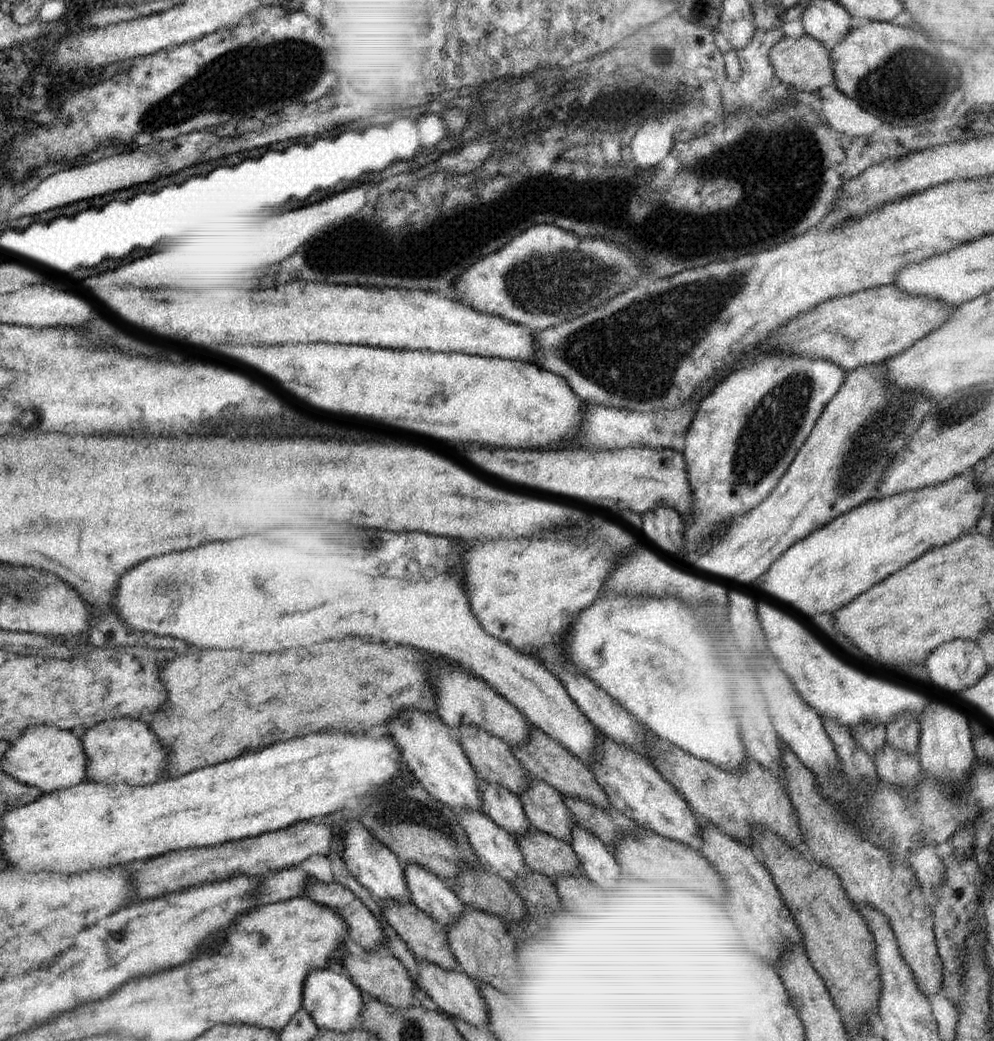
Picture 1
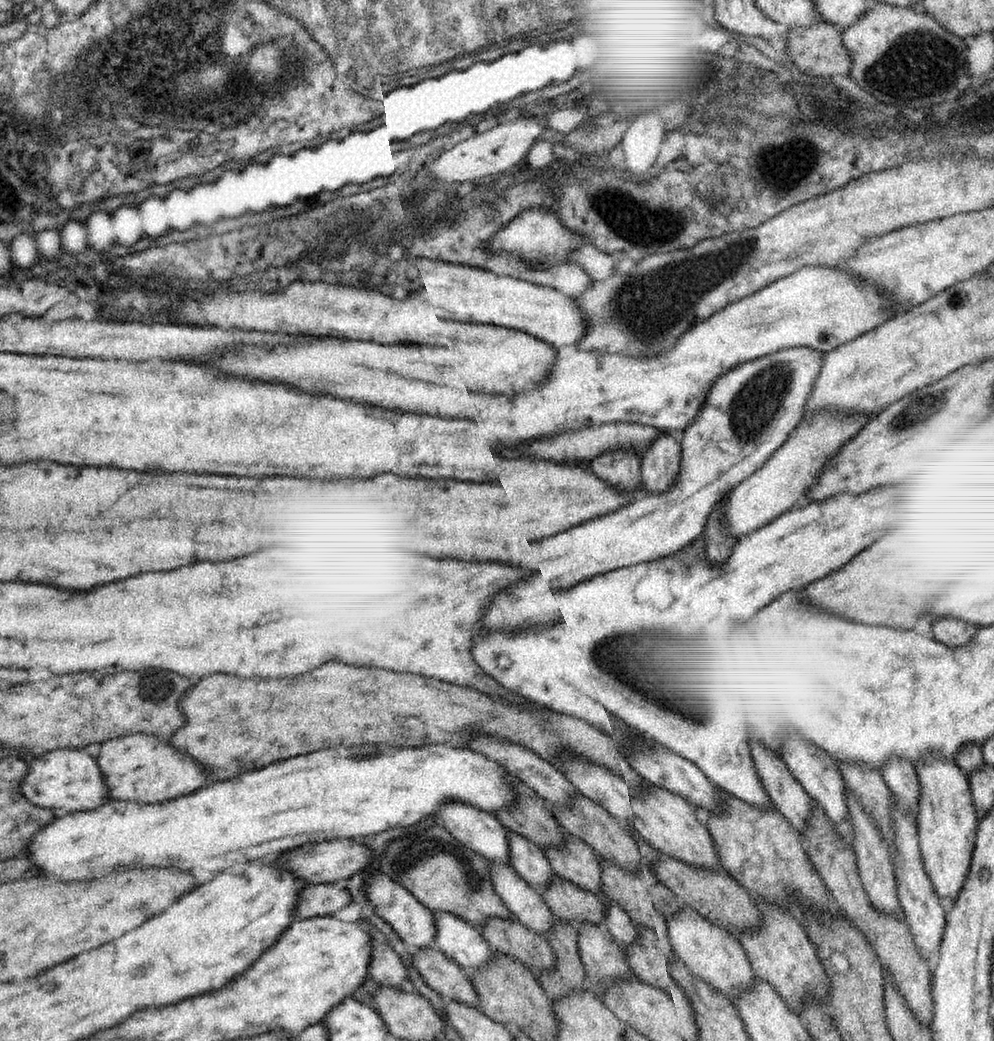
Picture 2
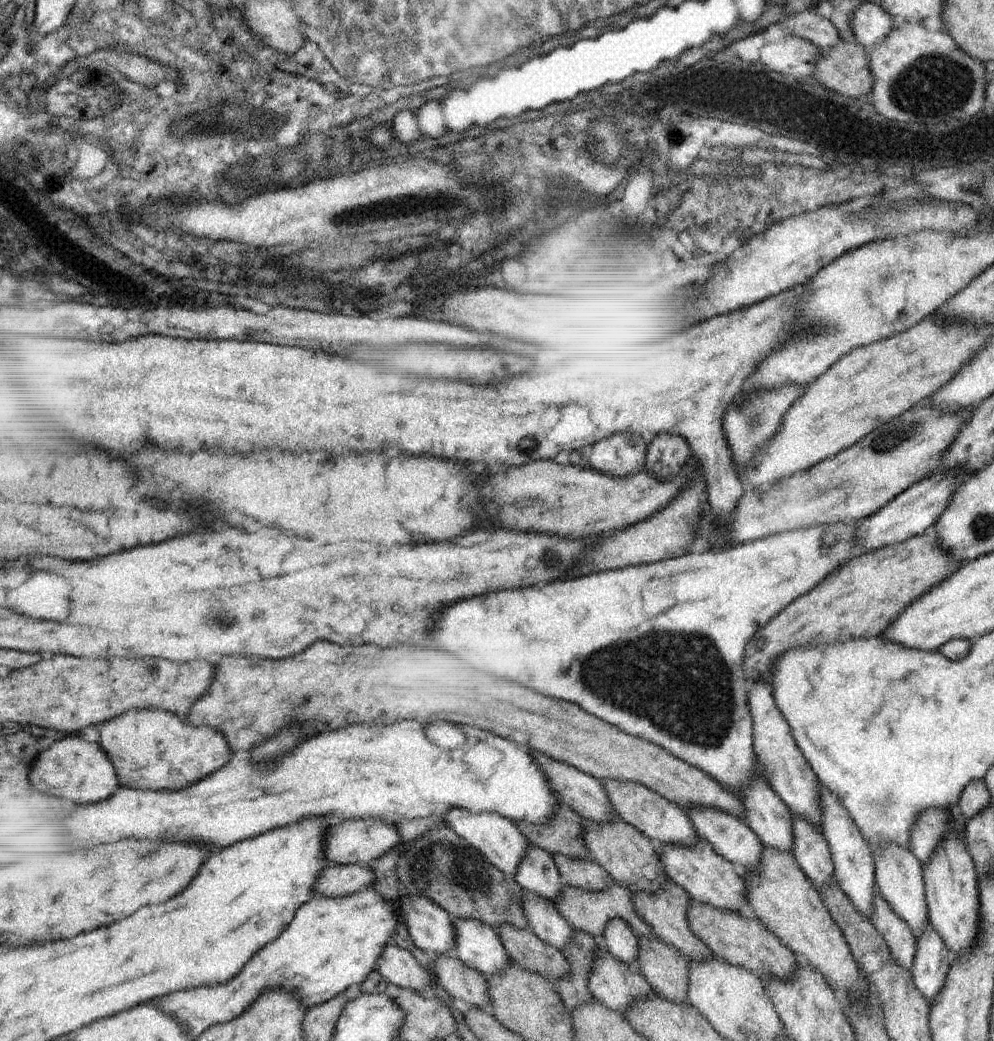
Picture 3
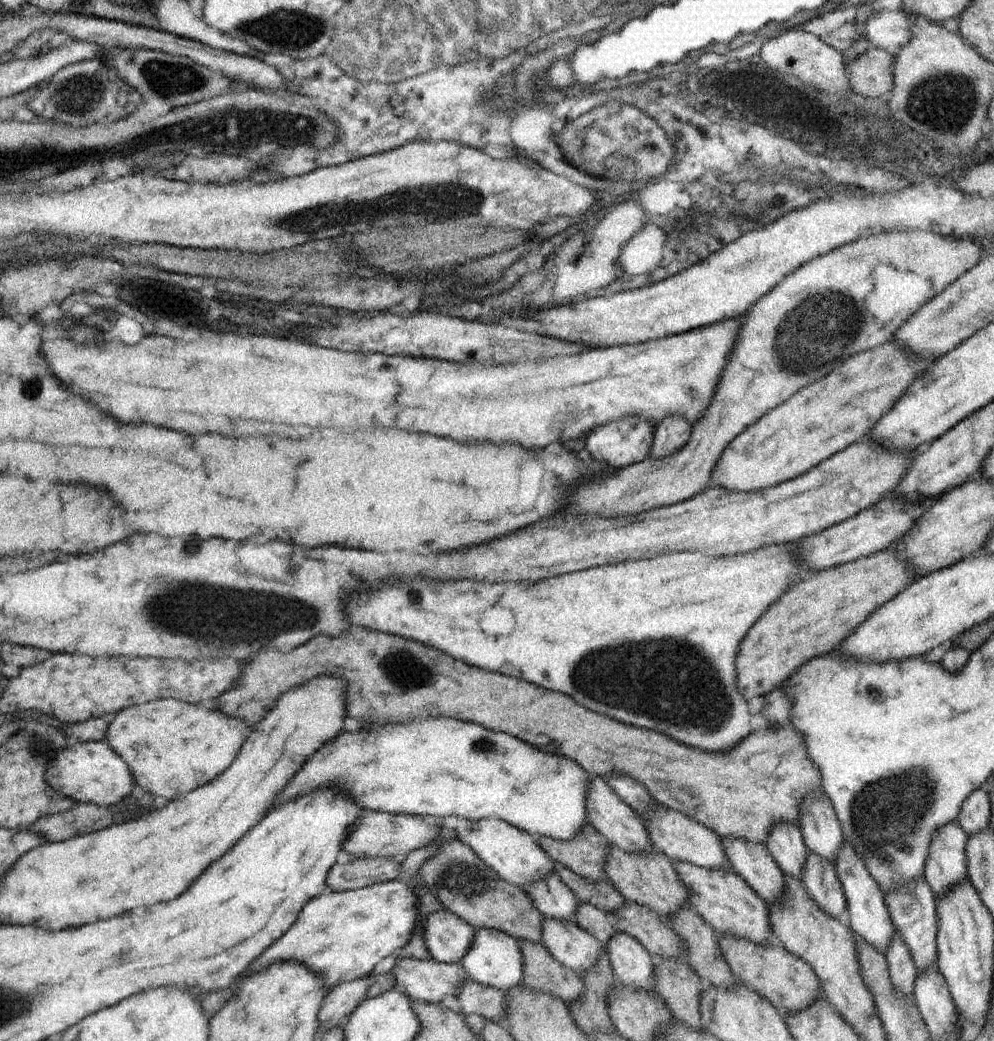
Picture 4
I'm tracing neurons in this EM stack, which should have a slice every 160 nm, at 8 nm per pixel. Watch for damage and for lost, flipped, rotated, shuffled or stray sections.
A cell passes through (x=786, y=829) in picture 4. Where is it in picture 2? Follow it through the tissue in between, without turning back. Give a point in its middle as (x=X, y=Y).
(x=650, y=644)

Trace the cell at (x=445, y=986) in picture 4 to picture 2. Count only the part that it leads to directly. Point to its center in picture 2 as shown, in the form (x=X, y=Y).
(x=386, y=967)

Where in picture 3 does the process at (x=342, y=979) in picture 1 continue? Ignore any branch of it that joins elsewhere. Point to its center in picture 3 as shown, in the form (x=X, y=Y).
(x=370, y=1022)

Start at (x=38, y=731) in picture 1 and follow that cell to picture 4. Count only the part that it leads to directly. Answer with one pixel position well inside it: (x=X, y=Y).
(x=86, y=772)

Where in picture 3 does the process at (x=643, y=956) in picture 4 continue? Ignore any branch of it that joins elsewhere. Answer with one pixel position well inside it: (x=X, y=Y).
(x=619, y=937)

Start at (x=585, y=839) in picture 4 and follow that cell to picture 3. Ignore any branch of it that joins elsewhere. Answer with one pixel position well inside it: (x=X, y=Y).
(x=564, y=836)

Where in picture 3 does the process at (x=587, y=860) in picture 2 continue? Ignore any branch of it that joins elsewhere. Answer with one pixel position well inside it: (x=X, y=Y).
(x=587, y=874)

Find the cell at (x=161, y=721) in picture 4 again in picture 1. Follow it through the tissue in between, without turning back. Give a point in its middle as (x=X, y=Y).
(x=120, y=751)

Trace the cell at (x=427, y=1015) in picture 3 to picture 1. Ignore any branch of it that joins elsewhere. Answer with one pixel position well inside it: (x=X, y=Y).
(x=383, y=977)

